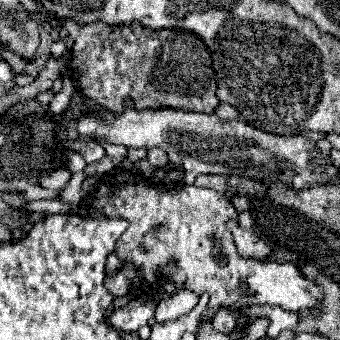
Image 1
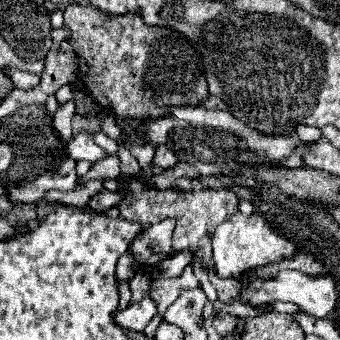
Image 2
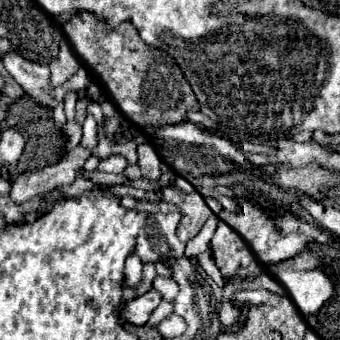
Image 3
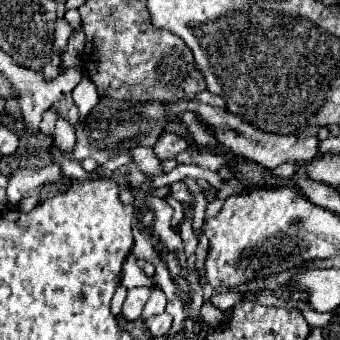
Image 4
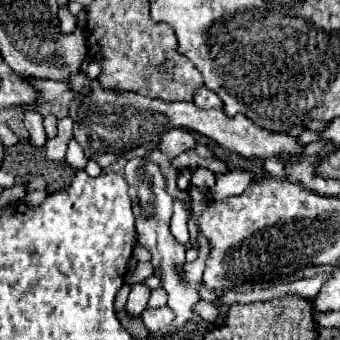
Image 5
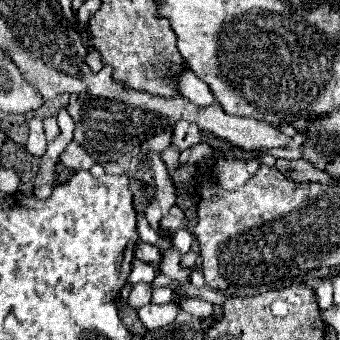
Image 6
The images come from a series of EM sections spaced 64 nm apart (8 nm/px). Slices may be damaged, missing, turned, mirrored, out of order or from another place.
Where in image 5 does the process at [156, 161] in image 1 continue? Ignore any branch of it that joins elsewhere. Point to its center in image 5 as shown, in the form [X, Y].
[178, 140]

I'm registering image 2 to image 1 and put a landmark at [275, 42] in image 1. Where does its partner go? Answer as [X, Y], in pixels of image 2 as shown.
[269, 38]

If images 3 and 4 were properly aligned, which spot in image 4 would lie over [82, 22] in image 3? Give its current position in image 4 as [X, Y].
[93, 7]

